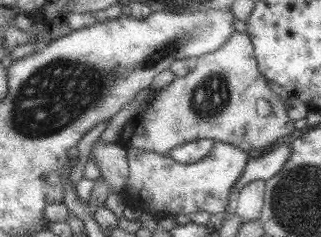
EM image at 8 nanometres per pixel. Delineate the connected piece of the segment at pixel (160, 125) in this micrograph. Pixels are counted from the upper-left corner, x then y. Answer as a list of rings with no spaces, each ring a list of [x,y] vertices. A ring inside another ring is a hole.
[[[238,31],[233,32],[219,49],[197,57],[193,70],[189,71],[187,76],[175,76],[164,89],[153,90],[142,102],[138,114],[130,121],[133,124],[132,129],[127,127],[120,136],[120,143],[126,150],[157,152],[163,155],[170,154],[174,149],[190,141],[212,139],[215,143],[223,142],[235,146],[254,158],[265,154],[278,142],[288,139],[289,135],[296,130],[293,128],[294,122],[287,116],[284,100],[269,89],[267,80],[259,72],[253,54],[252,39],[247,33]],[[257,100],[269,102],[271,107],[269,114],[266,116],[257,114]]]

